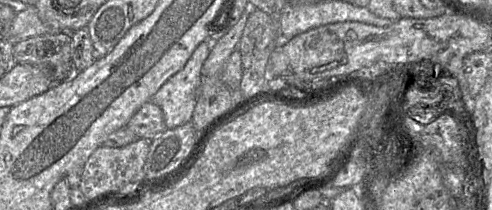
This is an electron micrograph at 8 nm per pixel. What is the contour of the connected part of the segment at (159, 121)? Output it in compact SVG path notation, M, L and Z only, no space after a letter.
M152 101L143 104L125 127L135 133L138 138L146 140L152 140L168 129L162 109Z

